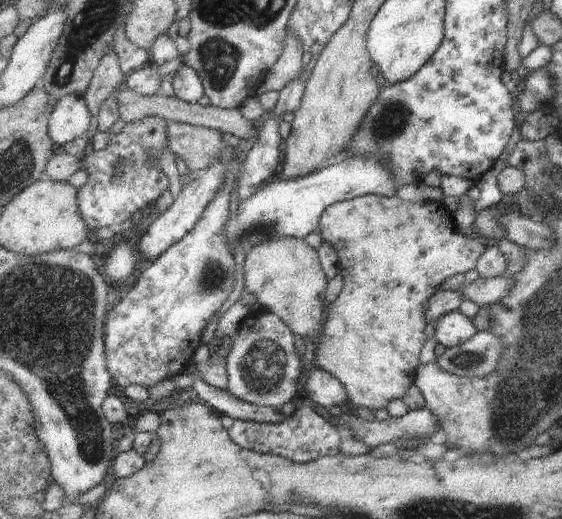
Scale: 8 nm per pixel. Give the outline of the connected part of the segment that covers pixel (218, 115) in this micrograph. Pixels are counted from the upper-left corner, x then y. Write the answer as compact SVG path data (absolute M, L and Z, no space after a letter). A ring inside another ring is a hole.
M126 86L117 93L117 96L118 101L120 101L122 124L135 123L140 121L140 119L146 119L146 117L159 116L172 122L211 128L222 133L234 135L234 137L238 137L248 147L255 144L256 139L258 139L259 134L256 133L254 123L248 121L242 115L242 111L239 110L220 109L220 107L213 106L212 104L204 107L202 103L186 103L186 101L182 101L176 95L168 97L159 93L154 96L142 96Z

